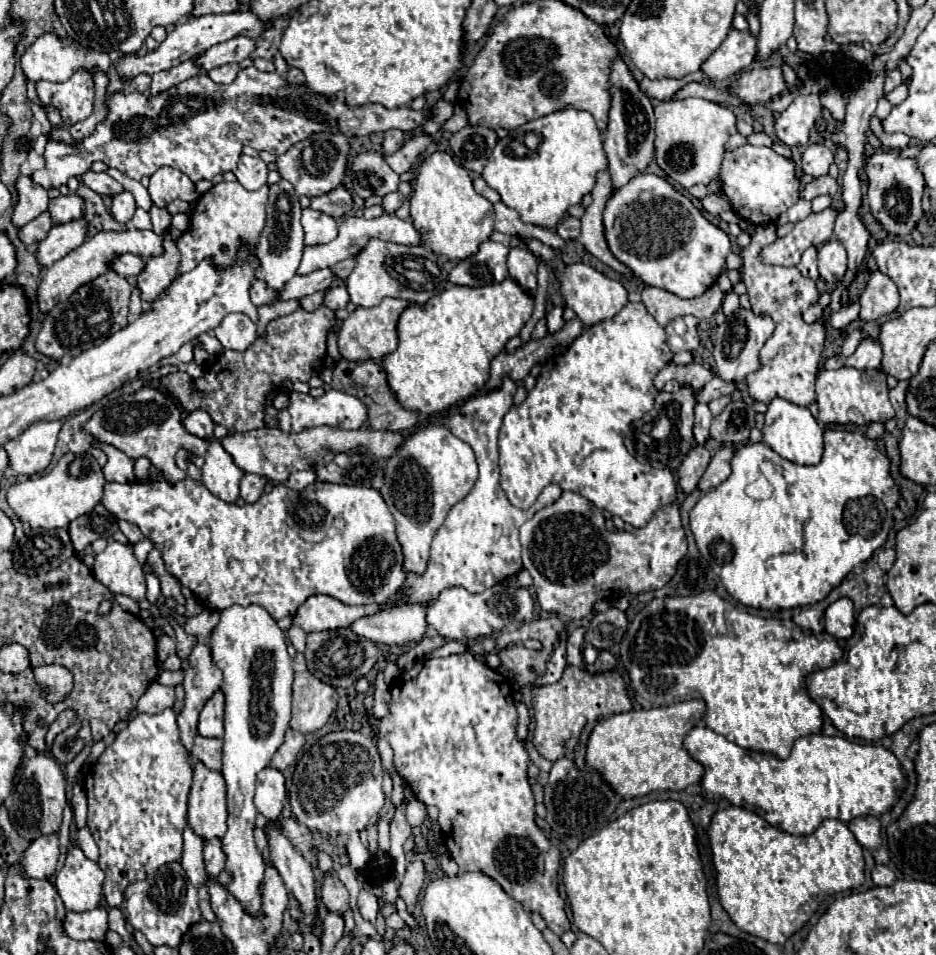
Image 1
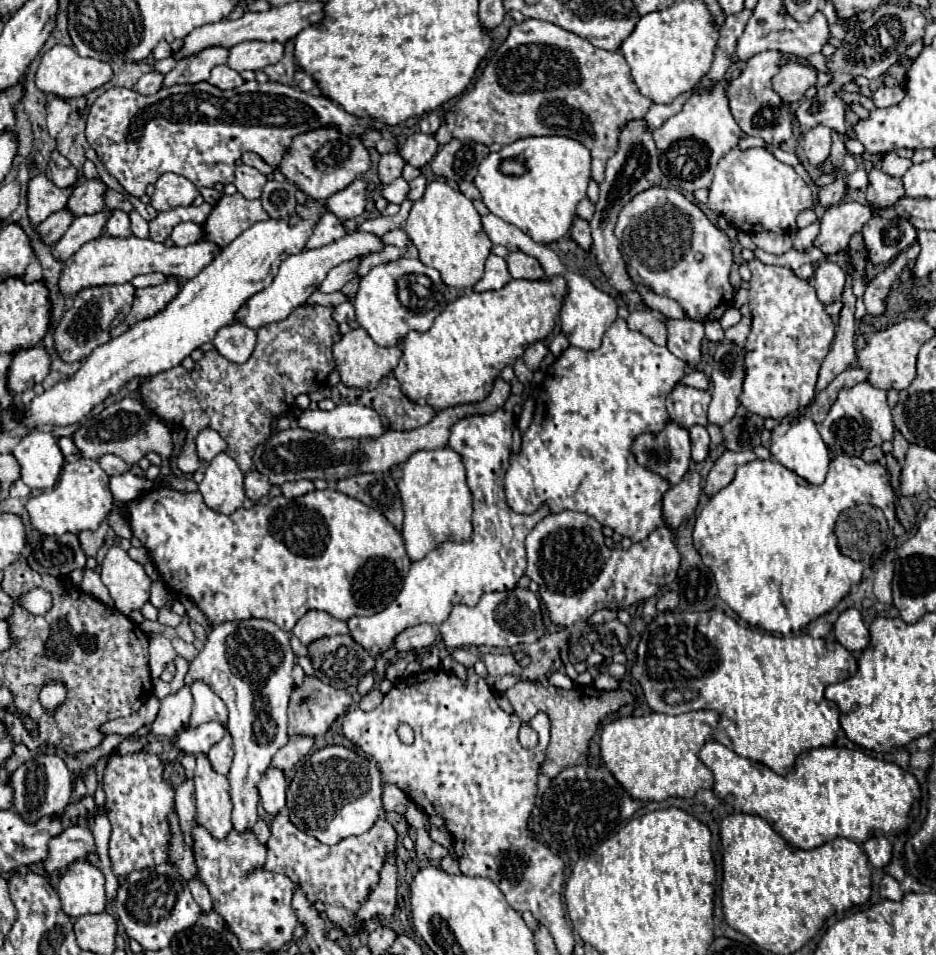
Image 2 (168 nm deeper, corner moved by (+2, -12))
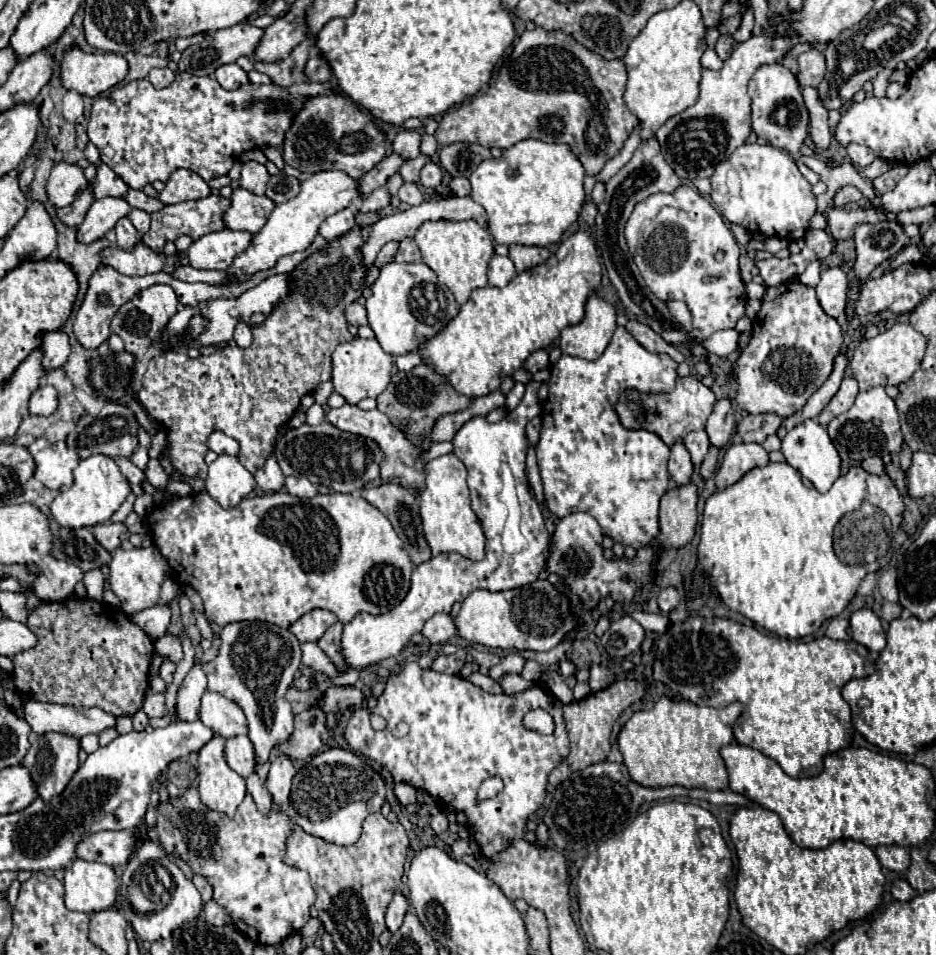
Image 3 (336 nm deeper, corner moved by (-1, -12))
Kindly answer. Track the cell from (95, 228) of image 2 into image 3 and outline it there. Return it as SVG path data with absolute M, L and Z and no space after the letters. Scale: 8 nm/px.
M106 196L106 198L96 200L90 206L82 226L78 226L78 242L90 244L98 238L104 238L104 234L108 230L112 230L116 226L116 222L120 218L128 216L130 212L132 212L132 206L124 198Z

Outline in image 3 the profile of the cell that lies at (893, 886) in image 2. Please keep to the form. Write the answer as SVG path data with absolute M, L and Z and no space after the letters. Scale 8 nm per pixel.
M894 880L894 884L892 884L892 896L896 898L896 900L900 900L900 902L910 902L912 898L914 898L914 888L906 882L906 880Z

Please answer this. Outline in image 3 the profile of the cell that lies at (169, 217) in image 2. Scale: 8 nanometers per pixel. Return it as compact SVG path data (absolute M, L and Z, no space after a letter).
M210 194L206 198L200 198L200 200L186 200L186 202L180 202L180 204L164 206L162 210L158 210L158 212L152 214L150 230L142 236L142 242L148 248L152 248L154 252L158 252L158 254L164 252L166 242L174 242L180 236L190 236L196 242L204 234L210 234L210 232L226 228L222 216L224 216L224 212L228 208L230 208L230 198L224 198L220 194Z

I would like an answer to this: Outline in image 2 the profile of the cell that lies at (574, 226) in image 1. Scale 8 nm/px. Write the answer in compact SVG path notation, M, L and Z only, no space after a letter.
M577 218L577 220L573 222L573 228L571 228L571 238L573 238L583 250L589 250L589 248L591 248L591 230L589 230L589 222Z

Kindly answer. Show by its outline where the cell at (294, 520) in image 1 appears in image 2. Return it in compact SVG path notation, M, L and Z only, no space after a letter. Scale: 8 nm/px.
M153 488L127 504L115 502L113 512L121 512L129 522L133 536L147 548L163 582L175 592L189 596L211 624L265 618L281 630L291 632L297 620L309 610L325 610L337 620L373 616L385 610L401 592L411 564L401 534L379 510L333 488L313 490L295 500L279 494L265 506L255 504L251 510L239 508L229 516L207 508L199 492Z

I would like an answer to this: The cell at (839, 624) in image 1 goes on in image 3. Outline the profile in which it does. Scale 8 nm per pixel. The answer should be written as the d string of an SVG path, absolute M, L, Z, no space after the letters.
M862 608L856 610L850 618L850 628L852 628L852 638L866 646L870 652L882 652L886 646L886 632L882 626L882 620L870 610Z

